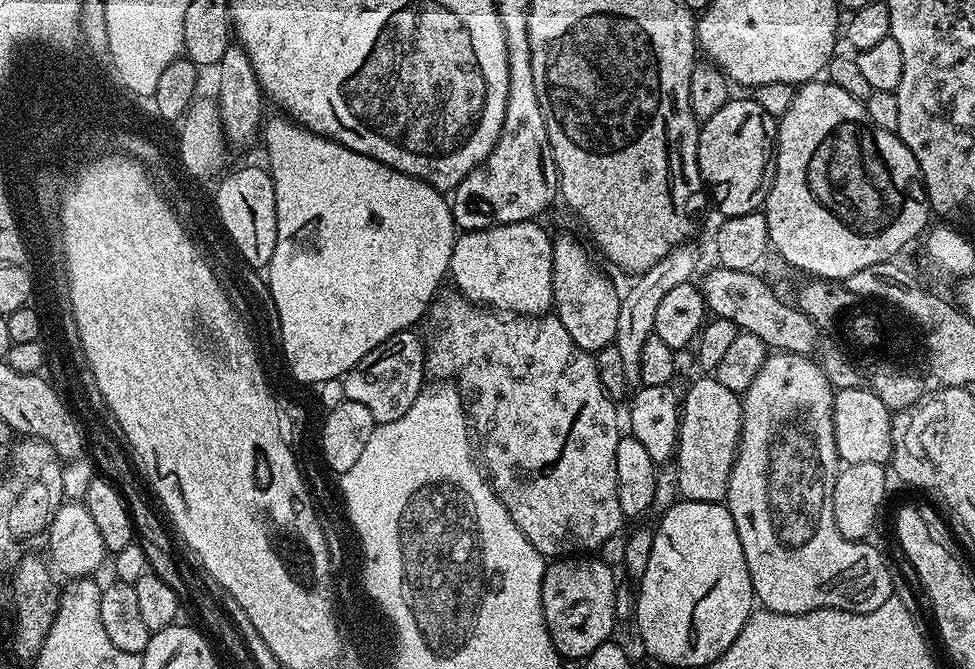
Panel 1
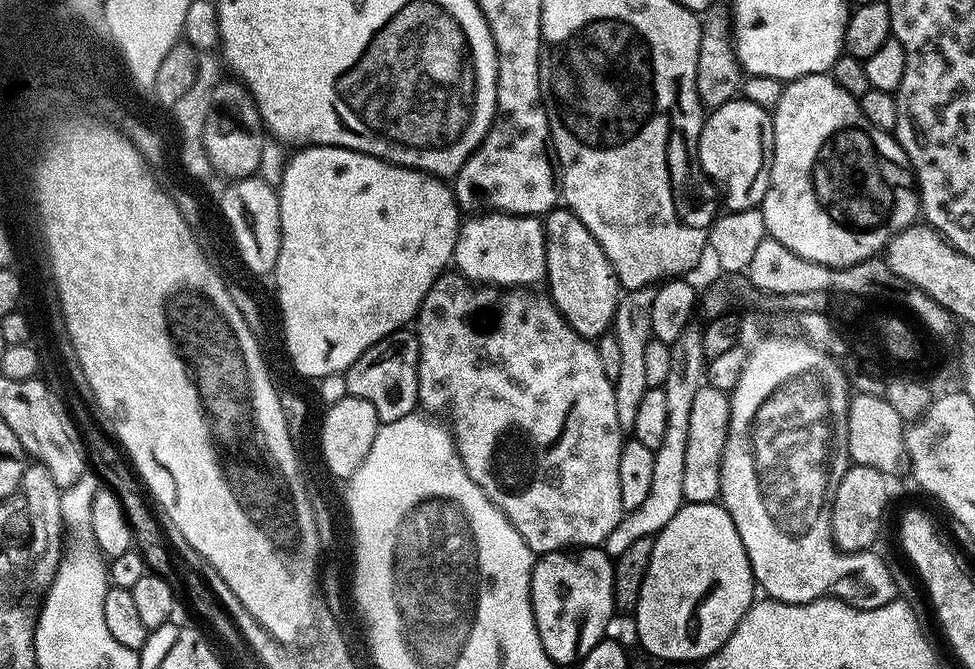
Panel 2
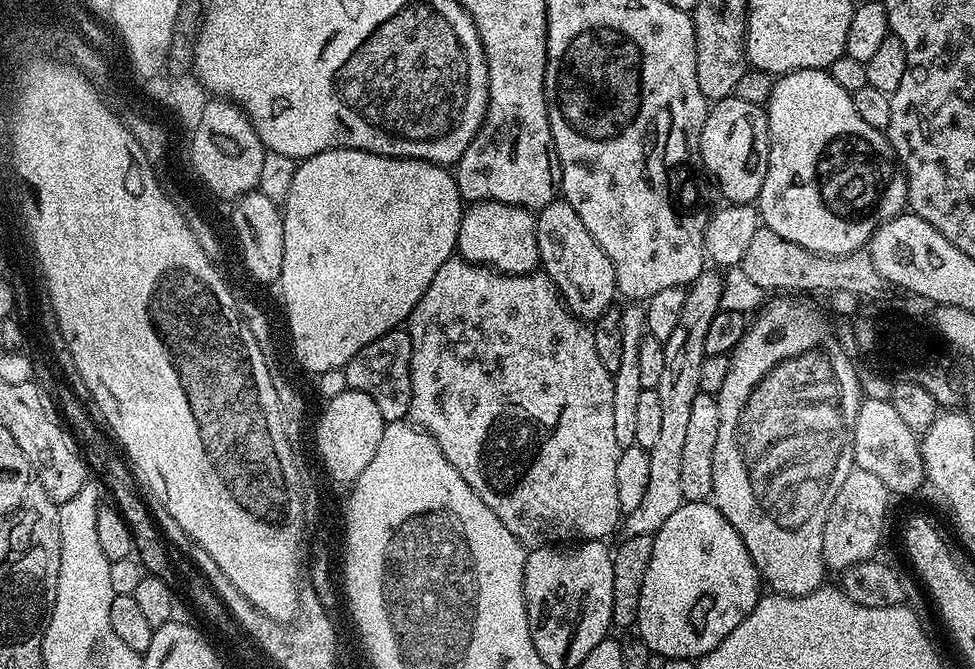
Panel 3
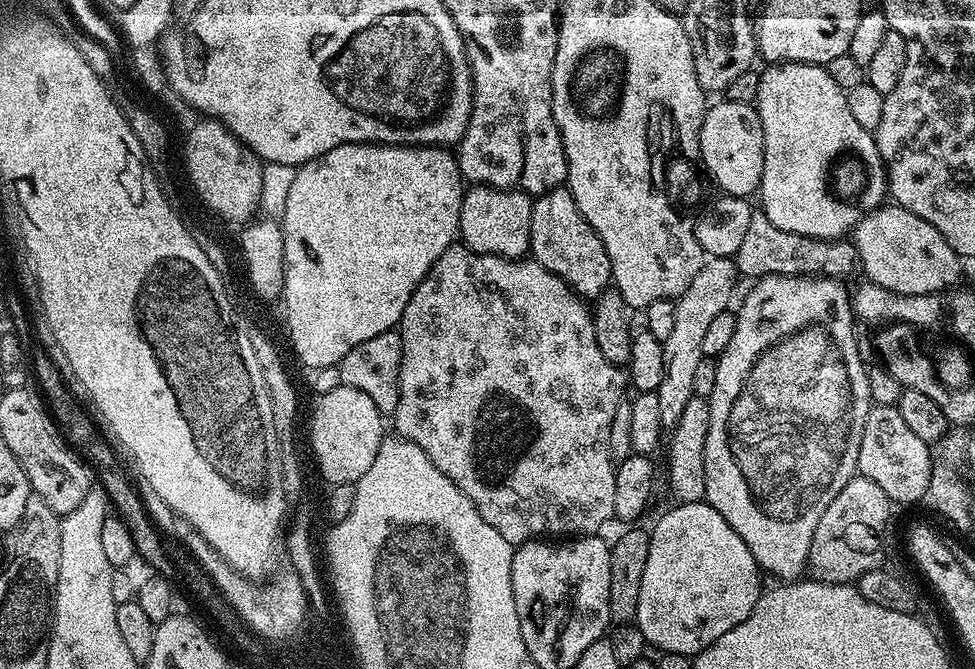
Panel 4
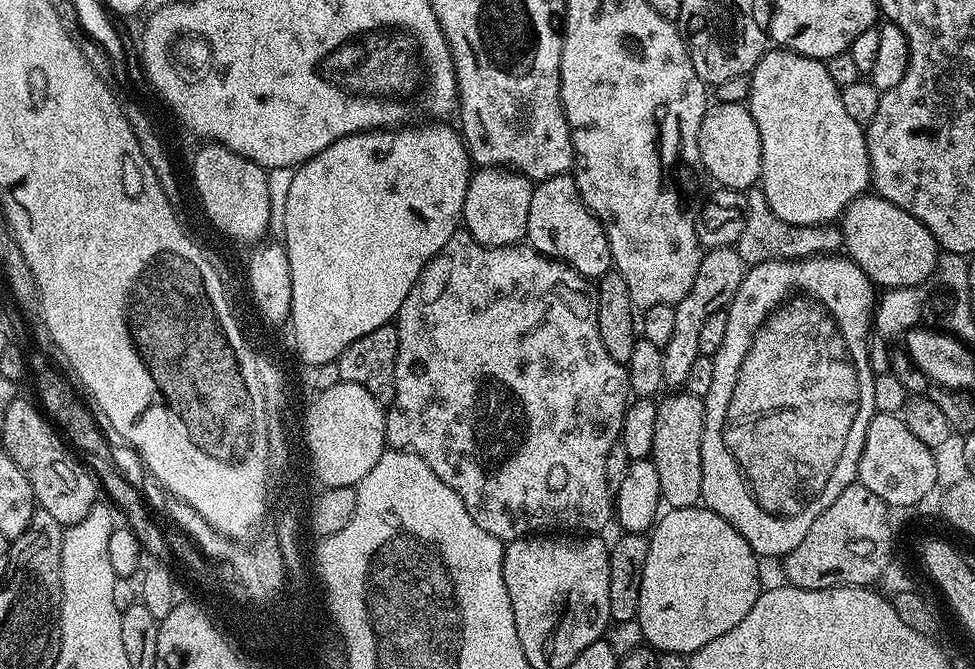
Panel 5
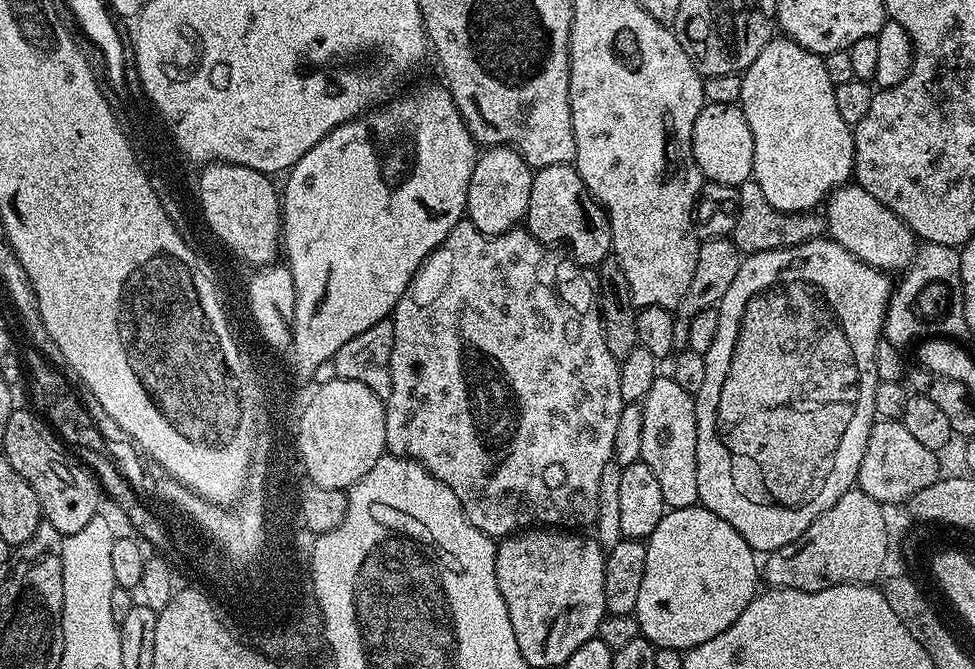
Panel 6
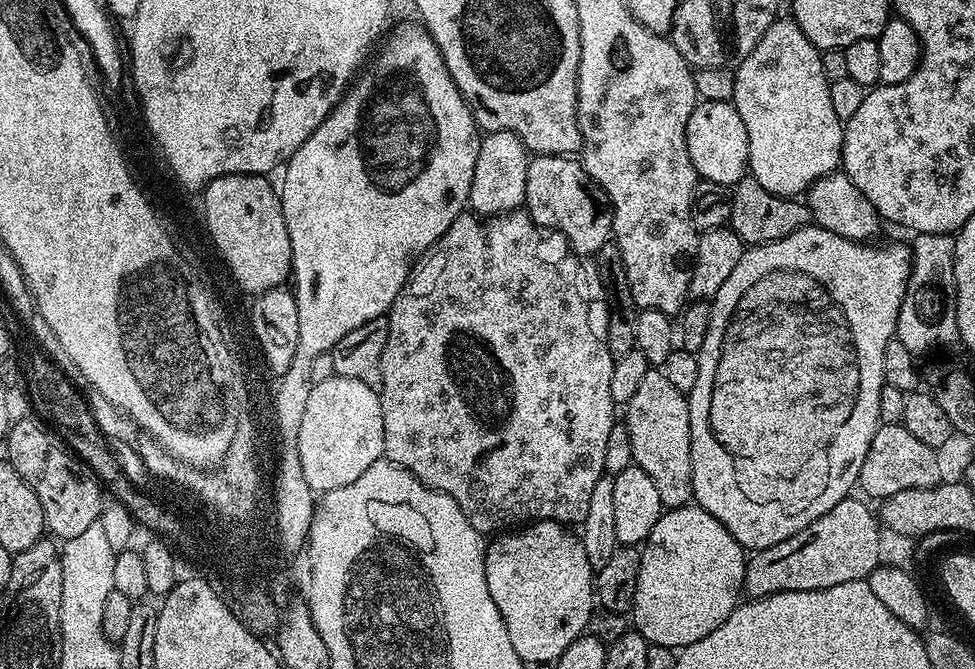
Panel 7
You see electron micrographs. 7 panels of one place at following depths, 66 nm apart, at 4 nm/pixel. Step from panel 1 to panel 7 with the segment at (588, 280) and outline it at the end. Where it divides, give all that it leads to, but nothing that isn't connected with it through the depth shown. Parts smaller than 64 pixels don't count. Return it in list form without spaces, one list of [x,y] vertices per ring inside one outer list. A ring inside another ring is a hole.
[[[533,155],[526,170],[526,194],[523,207],[537,228],[549,232],[561,232],[568,239],[568,247],[581,258],[595,257],[612,234],[612,203],[608,195],[586,174],[583,163],[572,156]]]

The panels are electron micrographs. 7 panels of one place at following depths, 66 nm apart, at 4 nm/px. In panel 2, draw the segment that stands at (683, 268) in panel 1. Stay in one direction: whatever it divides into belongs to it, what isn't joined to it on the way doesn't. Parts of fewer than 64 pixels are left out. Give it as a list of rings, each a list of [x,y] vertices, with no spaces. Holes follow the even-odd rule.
[[[634,288],[625,291],[620,297],[620,305],[612,320],[611,331],[618,338],[618,346],[622,349],[618,378],[612,385],[614,390],[614,406],[618,410],[618,426],[625,432],[631,433],[634,418],[638,415],[638,406],[649,388],[644,369],[646,346],[652,341],[650,326],[650,308],[654,306],[654,291],[652,288]]]

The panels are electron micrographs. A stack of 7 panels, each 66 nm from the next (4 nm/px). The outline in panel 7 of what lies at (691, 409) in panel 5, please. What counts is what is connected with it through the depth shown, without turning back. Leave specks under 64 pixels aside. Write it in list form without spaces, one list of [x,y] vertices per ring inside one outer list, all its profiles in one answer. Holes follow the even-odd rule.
[[[649,370],[642,378],[634,398],[626,405],[626,423],[630,434],[630,450],[635,467],[646,470],[654,486],[658,486],[658,498],[665,509],[682,508],[693,503],[692,499],[692,463],[690,462],[690,410],[685,393],[673,386],[663,370]]]

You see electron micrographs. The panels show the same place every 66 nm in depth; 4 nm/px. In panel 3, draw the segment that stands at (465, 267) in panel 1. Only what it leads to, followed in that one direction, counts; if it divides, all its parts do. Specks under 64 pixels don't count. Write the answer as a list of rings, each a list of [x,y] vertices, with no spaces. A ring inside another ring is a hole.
[[[481,200],[463,209],[456,239],[456,252],[471,264],[482,264],[512,276],[526,276],[537,271],[538,234],[535,215],[527,208],[493,200]]]

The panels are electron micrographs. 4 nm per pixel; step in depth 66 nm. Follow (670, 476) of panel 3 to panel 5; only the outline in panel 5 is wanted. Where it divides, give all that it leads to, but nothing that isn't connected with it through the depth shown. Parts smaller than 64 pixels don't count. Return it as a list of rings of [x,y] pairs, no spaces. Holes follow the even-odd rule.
[[[735,247],[709,248],[701,255],[698,274],[694,274],[694,286],[690,294],[686,294],[686,298],[682,298],[682,302],[674,306],[674,335],[662,349],[665,385],[682,386],[686,382],[686,373],[694,364],[694,358],[701,356],[698,350],[698,333],[702,330],[703,323],[706,322],[706,318],[710,318],[710,314],[723,312],[732,303],[738,286],[742,284],[745,271],[744,259],[736,253]]]

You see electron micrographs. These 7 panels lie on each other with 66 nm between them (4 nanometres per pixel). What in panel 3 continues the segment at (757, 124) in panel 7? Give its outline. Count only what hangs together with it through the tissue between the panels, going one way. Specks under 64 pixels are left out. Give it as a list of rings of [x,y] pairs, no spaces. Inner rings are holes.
[[[807,68],[777,75],[766,111],[770,154],[758,211],[763,227],[774,230],[778,238],[819,254],[844,256],[863,249],[887,220],[893,220],[908,208],[908,180],[892,153],[887,135],[858,118],[852,93],[834,82],[831,71]]]

